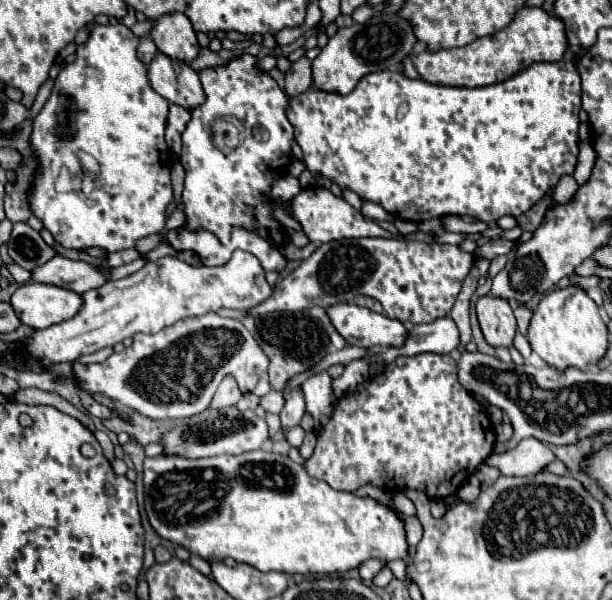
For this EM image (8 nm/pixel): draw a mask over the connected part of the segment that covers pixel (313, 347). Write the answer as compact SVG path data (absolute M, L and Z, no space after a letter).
M284 311L284 313L268 313L260 319L256 319L254 339L258 341L260 349L268 355L268 381L276 391L282 391L288 379L300 371L306 371L314 365L314 361L320 361L322 355L328 353L328 333L322 329L318 319L312 319L306 311Z

